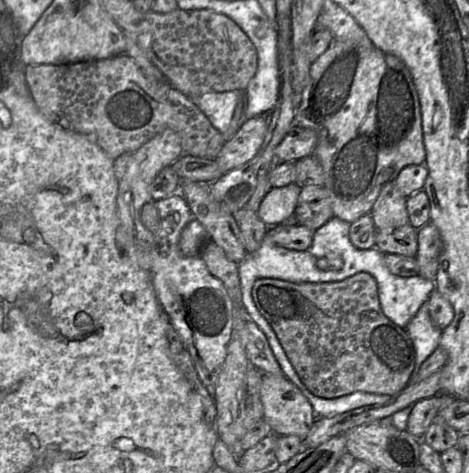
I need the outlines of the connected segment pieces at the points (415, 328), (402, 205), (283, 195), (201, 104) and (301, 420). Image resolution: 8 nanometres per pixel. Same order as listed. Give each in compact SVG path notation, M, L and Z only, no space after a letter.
M428 300L406 326L416 351L416 362L412 378L417 374L422 363L440 346L443 329L434 324L428 307Z
M394 180L386 183L370 212L375 229L396 228L409 223L407 198L398 190Z
M290 183L284 187L275 187L265 195L257 214L268 226L275 226L293 216L302 187Z
M241 90L206 93L191 98L220 133L229 133Z
M262 373L260 390L263 419L270 425L272 433L279 436L295 435L304 439L317 419L311 402L285 375Z

